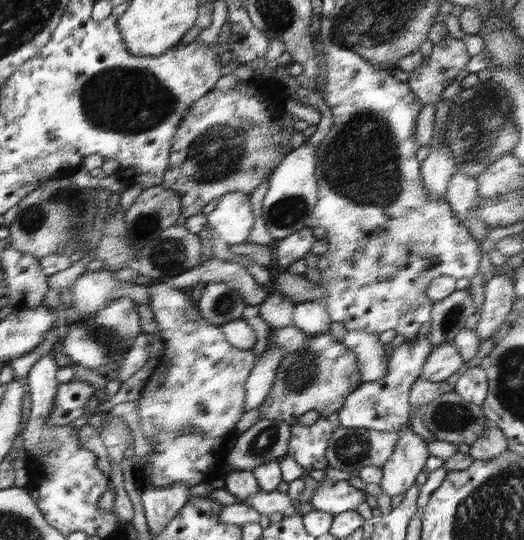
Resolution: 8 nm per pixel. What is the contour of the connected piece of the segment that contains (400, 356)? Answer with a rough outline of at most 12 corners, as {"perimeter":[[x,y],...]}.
{"perimeter":[[429,335],[389,353],[387,375],[362,382],[339,409],[341,427],[408,428],[410,389]]}

